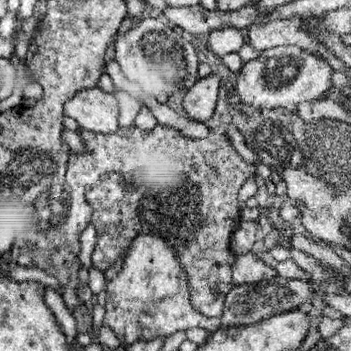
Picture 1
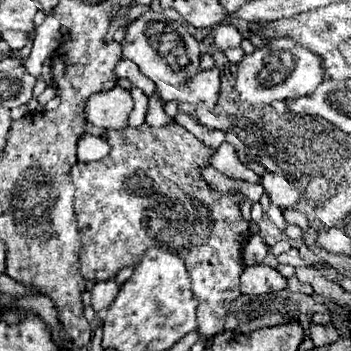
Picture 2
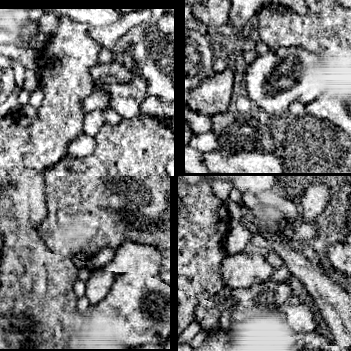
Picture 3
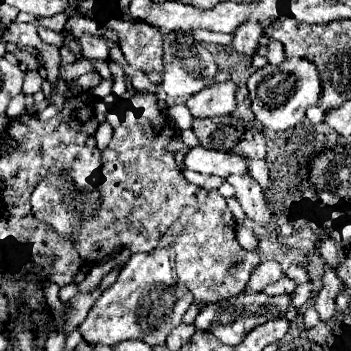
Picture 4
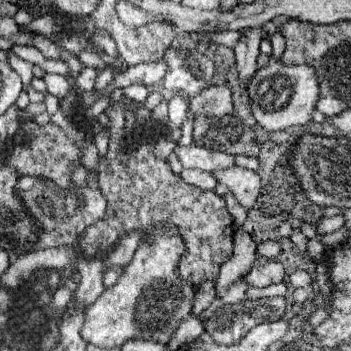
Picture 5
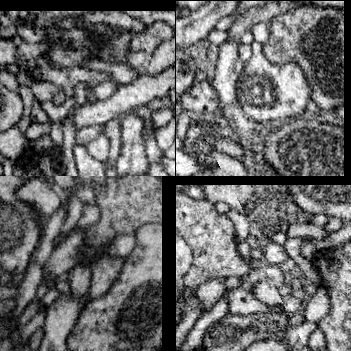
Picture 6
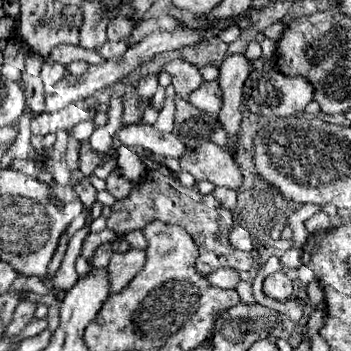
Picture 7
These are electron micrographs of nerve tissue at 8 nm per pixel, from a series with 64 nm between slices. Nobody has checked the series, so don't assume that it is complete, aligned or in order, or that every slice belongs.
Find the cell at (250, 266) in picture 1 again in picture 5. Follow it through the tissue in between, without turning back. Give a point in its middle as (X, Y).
(271, 273)

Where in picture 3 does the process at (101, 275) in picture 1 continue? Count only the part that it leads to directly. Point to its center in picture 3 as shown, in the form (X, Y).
(103, 279)

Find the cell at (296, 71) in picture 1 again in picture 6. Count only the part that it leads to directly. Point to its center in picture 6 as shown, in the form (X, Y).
(268, 94)

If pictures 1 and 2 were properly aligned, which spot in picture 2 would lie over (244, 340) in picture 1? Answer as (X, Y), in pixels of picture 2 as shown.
(250, 344)

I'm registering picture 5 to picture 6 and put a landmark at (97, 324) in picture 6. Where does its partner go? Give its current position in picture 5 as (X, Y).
(111, 313)

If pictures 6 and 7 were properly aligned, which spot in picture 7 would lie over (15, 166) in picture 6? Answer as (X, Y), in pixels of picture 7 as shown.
(19, 161)

